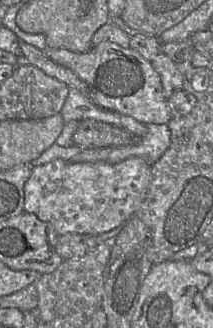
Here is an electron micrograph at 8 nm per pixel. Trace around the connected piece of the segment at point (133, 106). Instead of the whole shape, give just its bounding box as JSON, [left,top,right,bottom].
[41,41,172,125]

